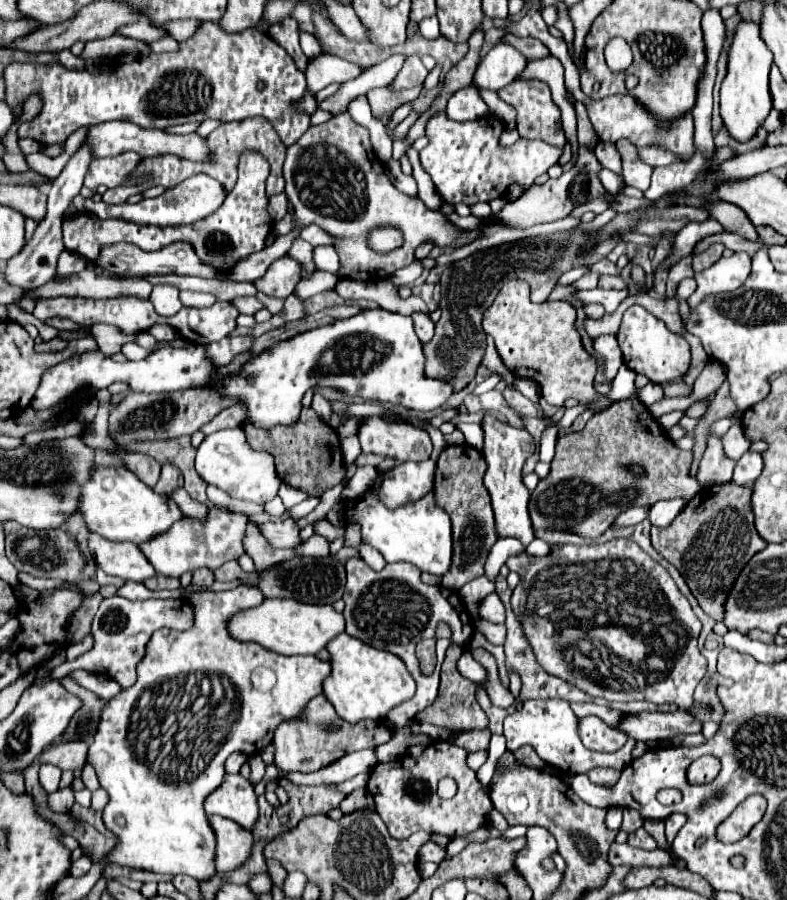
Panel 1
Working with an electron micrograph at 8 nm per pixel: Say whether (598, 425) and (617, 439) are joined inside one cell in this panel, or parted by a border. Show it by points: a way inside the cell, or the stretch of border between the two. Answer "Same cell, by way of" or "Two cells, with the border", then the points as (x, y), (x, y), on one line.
Same cell, by way of (606, 434)

